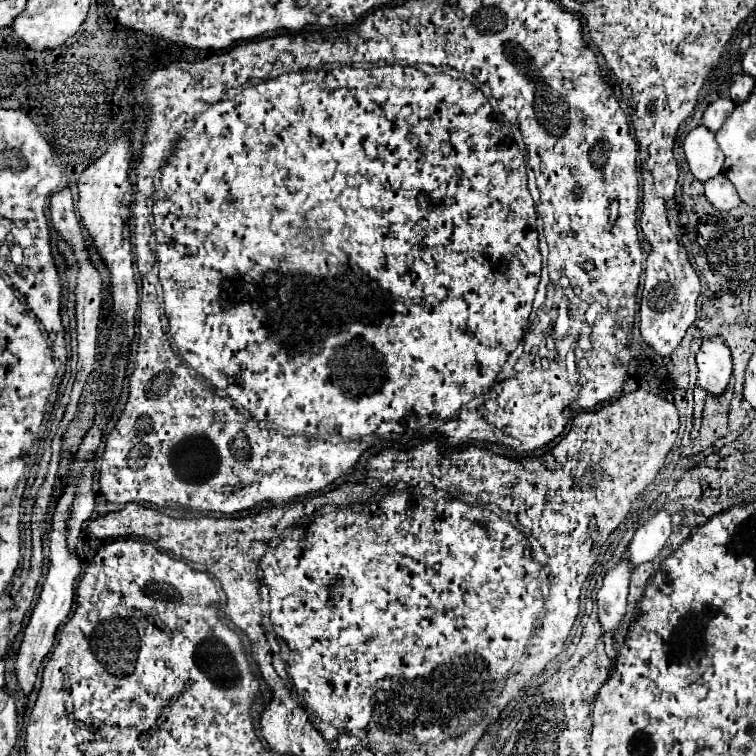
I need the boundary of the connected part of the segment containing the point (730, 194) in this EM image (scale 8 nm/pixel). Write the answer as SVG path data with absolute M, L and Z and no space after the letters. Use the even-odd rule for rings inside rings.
M718 174L708 182L704 182L704 190L706 190L708 202L718 210L732 210L740 204L740 196L734 184L724 174Z

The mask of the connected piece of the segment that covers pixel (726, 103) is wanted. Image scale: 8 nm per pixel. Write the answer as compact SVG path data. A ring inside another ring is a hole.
M718 98L716 102L712 102L706 108L706 112L704 112L704 126L708 130L716 132L724 124L724 120L730 116L732 108L734 108L734 102L730 98Z

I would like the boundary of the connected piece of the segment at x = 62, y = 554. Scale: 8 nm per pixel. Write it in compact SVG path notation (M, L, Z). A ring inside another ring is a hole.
M64 496L64 500L60 500L60 504L56 506L56 512L54 512L54 518L52 518L52 528L50 528L50 534L48 534L50 536L48 538L48 572L44 576L40 600L32 610L32 618L28 622L28 626L26 626L26 632L24 632L20 650L18 650L16 678L18 678L18 684L20 684L24 696L28 696L34 690L36 674L38 674L40 666L44 664L46 656L50 654L54 642L56 642L58 628L64 624L64 620L68 618L68 614L72 610L74 584L76 584L78 574L82 572L78 556L68 552L66 540L64 540L64 508L68 508L68 500L72 500L72 496Z

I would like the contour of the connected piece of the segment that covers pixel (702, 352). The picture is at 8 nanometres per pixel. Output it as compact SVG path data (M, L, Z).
M720 336L704 340L696 354L696 366L698 366L698 382L704 390L712 394L724 392L732 376L730 348L724 344Z

